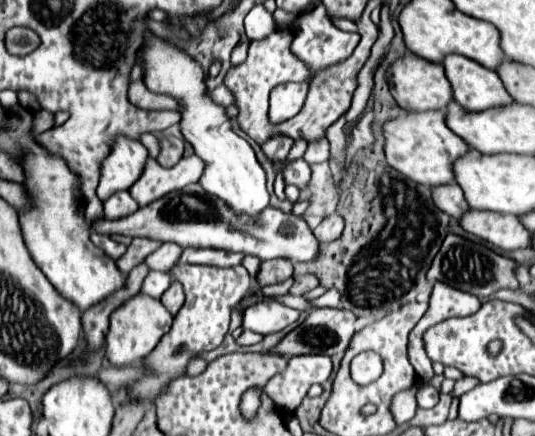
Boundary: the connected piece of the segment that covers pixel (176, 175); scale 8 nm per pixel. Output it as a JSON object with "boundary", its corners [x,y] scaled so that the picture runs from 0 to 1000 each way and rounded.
{"boundary":[[[368,358],[338,362],[323,385],[305,385],[293,367],[279,362],[264,408],[249,422],[249,431],[241,431],[241,445],[267,477],[286,459],[308,450],[312,440],[323,440],[327,431],[342,431],[353,417],[368,417],[376,408],[376,394],[379,372]]]}

